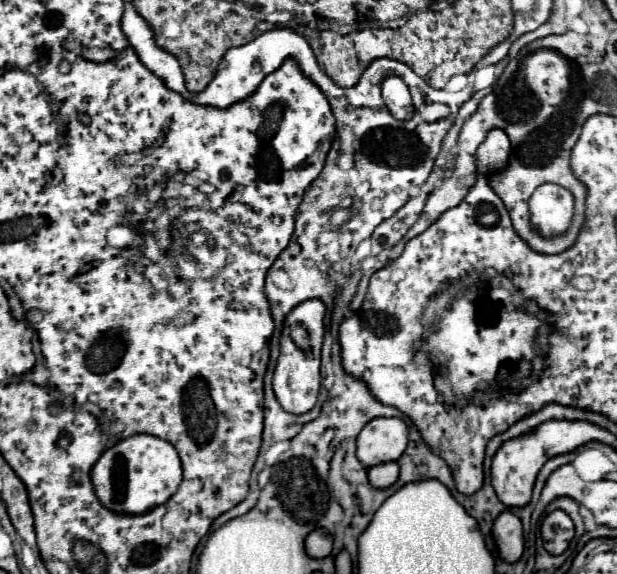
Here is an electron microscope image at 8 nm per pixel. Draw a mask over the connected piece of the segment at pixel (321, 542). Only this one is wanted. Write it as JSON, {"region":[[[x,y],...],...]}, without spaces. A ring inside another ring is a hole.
{"region":[[[318,528],[314,532],[310,532],[310,536],[306,538],[306,554],[310,558],[326,558],[332,552],[332,536],[328,530]]]}

